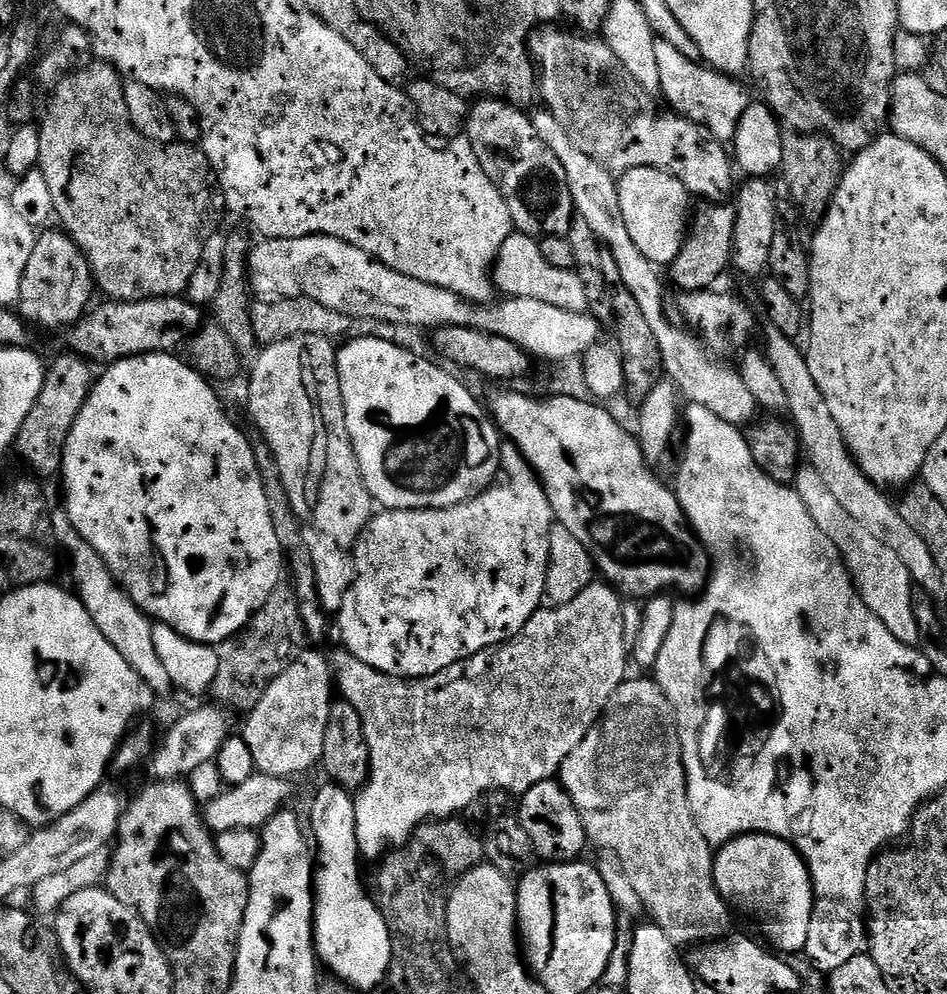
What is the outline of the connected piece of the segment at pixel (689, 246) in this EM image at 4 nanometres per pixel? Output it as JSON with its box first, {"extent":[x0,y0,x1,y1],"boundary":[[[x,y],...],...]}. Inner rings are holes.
{"extent":[670,202,736,292],"boundary":[[[704,202],[691,217],[690,231],[684,249],[670,265],[672,280],[685,292],[707,292],[715,289],[727,268],[733,267],[732,251],[736,237],[736,209],[724,202]],[[729,206],[729,208],[727,208]]]}

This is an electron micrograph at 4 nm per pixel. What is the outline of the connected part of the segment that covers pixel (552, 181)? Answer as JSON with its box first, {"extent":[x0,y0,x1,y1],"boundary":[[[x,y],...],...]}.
{"extent":[467,99,578,238],"boundary":[[[477,99],[468,114],[467,139],[486,162],[488,175],[506,198],[513,225],[519,231],[533,238],[567,237],[578,213],[566,170],[536,129],[533,117],[524,112],[504,100]]]}

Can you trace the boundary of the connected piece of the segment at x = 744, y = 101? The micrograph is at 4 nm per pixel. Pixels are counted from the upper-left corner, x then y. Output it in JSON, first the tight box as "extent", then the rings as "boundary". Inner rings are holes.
{"extent":[656,39,750,141],"boundary":[[[657,39],[656,53],[658,54],[658,66],[660,67],[660,86],[671,107],[679,115],[704,128],[710,129],[712,135],[725,141],[731,141],[736,134],[743,112],[750,103],[750,96],[744,93],[740,84],[735,84],[731,75],[717,72],[711,66],[705,66],[678,49],[664,39]]]}

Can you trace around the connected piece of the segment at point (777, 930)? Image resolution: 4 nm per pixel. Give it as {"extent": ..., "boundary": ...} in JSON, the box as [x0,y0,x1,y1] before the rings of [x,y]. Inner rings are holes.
{"extent":[715,832,818,953],"boundary":[[[750,832],[734,836],[715,857],[716,885],[725,900],[749,912],[764,927],[763,939],[777,953],[803,953],[808,947],[818,893],[812,870],[800,851],[789,840],[767,836],[765,832]]]}

